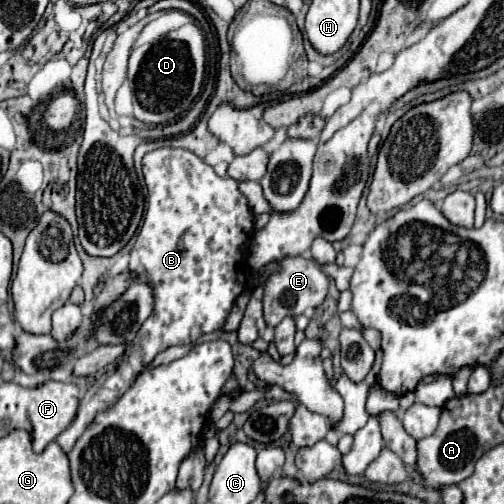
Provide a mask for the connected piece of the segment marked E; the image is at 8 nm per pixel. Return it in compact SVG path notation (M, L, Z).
M302 256L282 258L278 266L280 270L272 272L264 282L262 304L264 304L264 320L268 326L276 326L284 316L298 316L306 308L320 306L328 294L328 278L314 260Z

